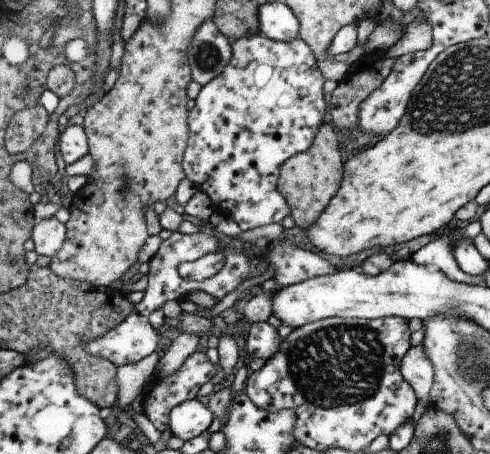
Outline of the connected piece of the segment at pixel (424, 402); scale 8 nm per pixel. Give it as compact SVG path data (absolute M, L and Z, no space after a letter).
M420 345L411 346L402 359L400 372L404 380L414 389L417 398L417 405L411 417L416 424L429 406L429 392L433 383L434 367Z

